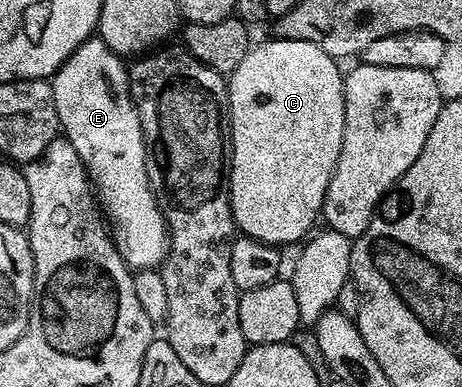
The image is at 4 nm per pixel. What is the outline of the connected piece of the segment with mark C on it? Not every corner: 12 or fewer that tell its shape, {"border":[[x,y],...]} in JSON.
{"border":[[268,37],[227,76],[240,235],[318,223],[344,75]]}

